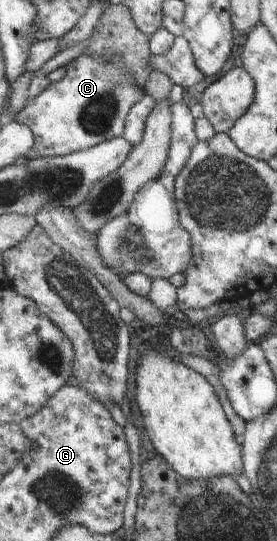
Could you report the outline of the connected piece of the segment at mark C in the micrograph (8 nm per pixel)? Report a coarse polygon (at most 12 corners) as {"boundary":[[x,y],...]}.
{"boundary":[[80,55],[16,116],[38,156],[122,138],[145,96],[122,56]]}

